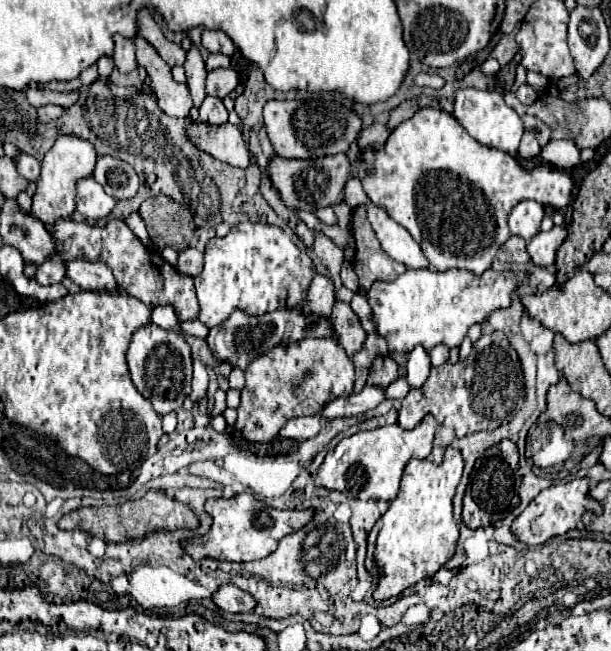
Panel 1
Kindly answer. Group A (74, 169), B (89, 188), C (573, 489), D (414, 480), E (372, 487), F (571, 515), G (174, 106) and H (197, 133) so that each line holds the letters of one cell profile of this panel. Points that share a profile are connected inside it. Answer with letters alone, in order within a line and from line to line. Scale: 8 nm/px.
A
B
C F
D
E
G
H

